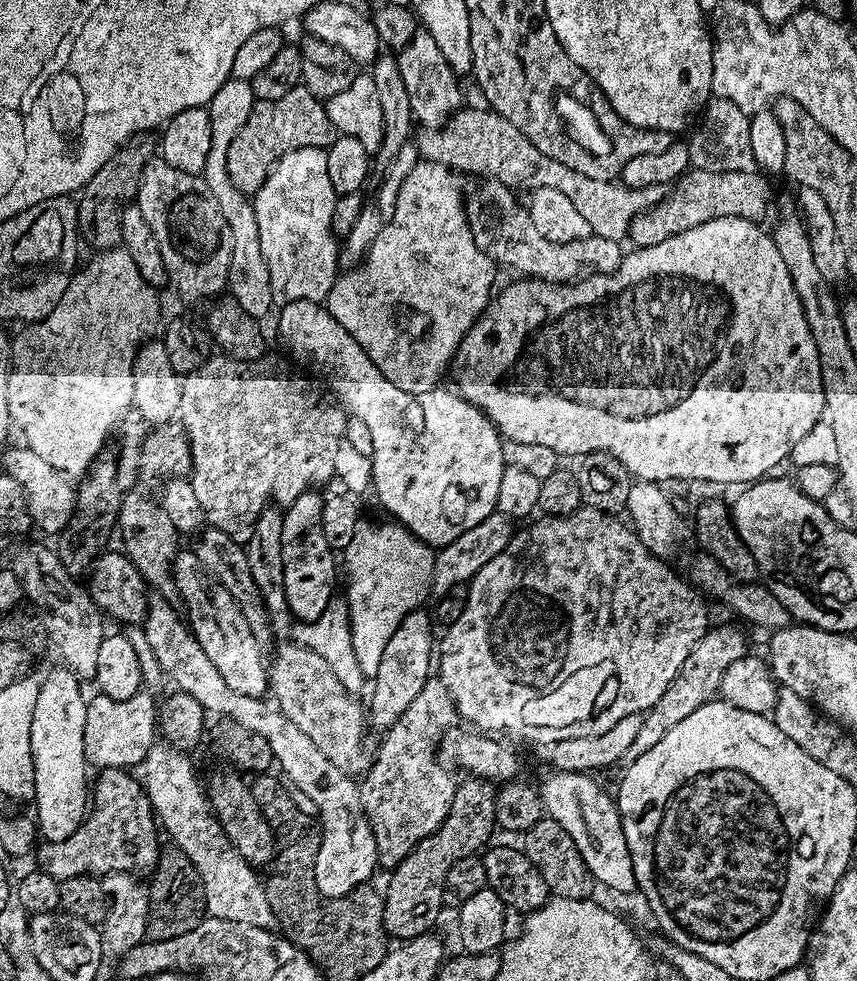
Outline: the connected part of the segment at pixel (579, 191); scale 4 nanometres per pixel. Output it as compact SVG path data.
M461 107L452 117L438 128L421 127L415 133L414 143L421 161L440 164L451 168L457 174L473 172L476 178L493 176L497 185L513 190L528 188L550 188L566 194L570 202L574 202L578 214L590 222L592 235L610 238L620 242L629 235L632 219L638 215L633 189L625 184L598 178L586 178L586 174L578 174L578 170L570 170L570 166L562 166L562 162L554 162L554 158L546 158L518 126L506 122L497 112L487 107Z

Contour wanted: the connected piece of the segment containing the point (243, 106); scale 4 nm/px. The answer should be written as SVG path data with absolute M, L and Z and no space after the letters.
M229 78L206 106L212 123L212 138L210 158L206 158L202 175L206 186L210 186L214 198L218 198L218 206L222 206L222 218L226 218L226 226L230 226L232 253L230 254L227 291L231 299L236 300L238 306L242 306L242 310L246 310L246 314L250 314L255 320L263 321L264 316L271 314L272 308L274 312L270 270L262 254L262 238L258 238L258 218L254 214L252 200L244 195L239 183L236 185L232 181L231 170L233 169L230 167L232 143L238 130L246 126L246 118L250 118L250 110L256 105L257 99L252 89L251 79L236 79Z

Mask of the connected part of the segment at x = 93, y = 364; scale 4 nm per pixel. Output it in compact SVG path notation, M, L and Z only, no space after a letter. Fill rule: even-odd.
M113 250L97 255L97 260L92 260L88 265L81 267L76 275L72 277L70 286L66 290L64 297L60 299L56 308L51 312L50 326L56 330L56 340L48 346L40 346L38 340L34 340L28 331L20 336L21 340L14 348L14 367L12 369L12 377L10 378L10 410L18 412L18 421L24 422L23 426L18 429L19 435L24 436L23 443L34 450L34 454L39 454L42 458L46 458L46 462L50 462L50 466L54 466L60 472L67 474L72 478L80 478L88 471L95 462L95 458L102 452L109 443L108 435L118 428L122 419L127 417L130 412L132 403L132 366L136 358L138 349L141 347L142 341L145 339L144 331L148 328L148 323L156 316L156 300L153 289L144 283L144 279L140 277L138 266L134 266L134 262L130 258L130 254L123 250Z

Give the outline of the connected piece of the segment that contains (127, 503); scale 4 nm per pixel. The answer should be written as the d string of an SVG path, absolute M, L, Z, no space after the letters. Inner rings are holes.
M132 490L121 503L118 536L124 539L122 551L131 560L132 565L140 571L149 585L157 588L164 598L176 596L176 583L172 580L172 561L176 558L178 533L174 522L170 522L167 510L159 503L147 500L139 490Z

